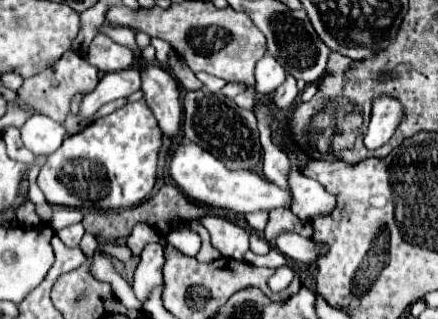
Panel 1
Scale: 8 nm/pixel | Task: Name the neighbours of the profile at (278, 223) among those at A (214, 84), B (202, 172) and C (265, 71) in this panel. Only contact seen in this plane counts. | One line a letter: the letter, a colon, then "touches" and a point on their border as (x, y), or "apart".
A: apart
B: touches (280, 207)
C: apart

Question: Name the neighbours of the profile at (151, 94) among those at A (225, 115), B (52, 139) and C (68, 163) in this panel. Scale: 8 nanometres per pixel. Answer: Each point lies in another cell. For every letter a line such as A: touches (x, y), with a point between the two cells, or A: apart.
A: touches (182, 113)
B: apart
C: touches (153, 115)

